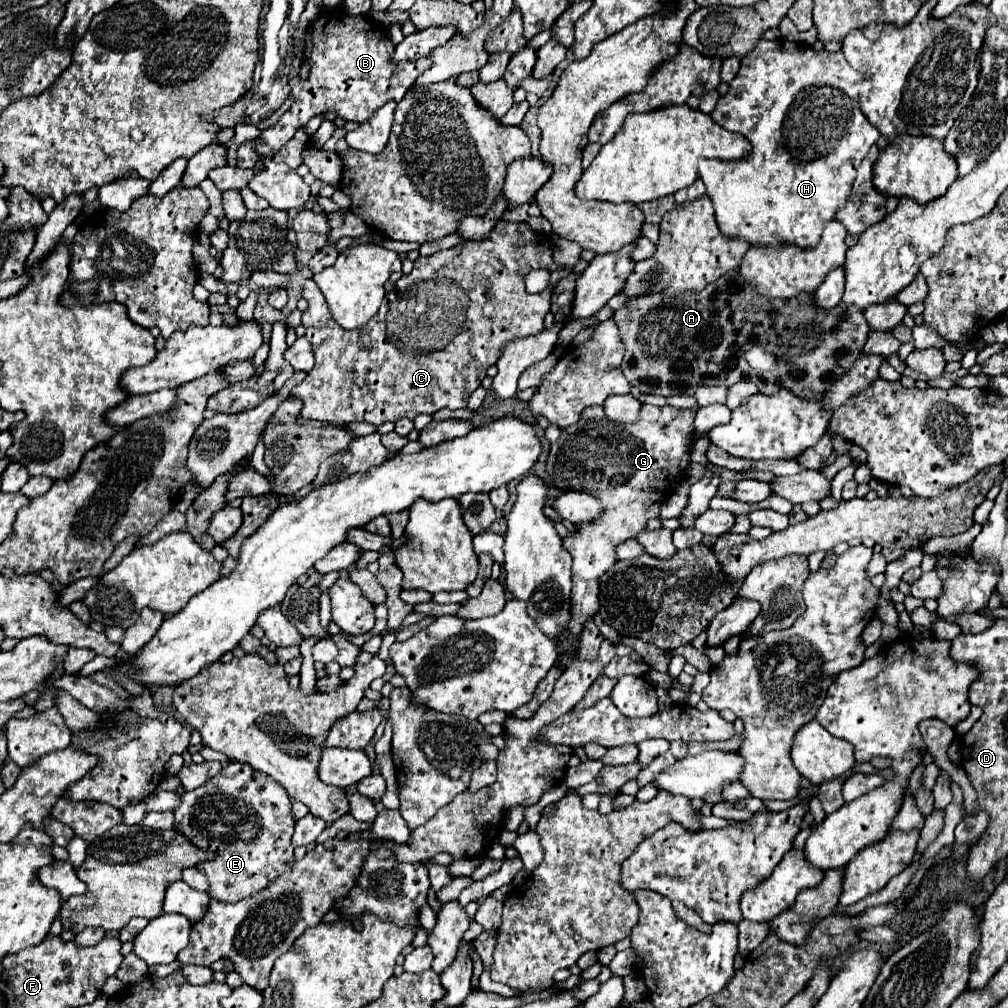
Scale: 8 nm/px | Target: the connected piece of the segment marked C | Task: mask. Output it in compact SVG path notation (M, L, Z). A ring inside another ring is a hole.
M498 220L492 232L482 240L460 242L450 250L440 250L434 256L418 256L414 260L414 270L406 274L406 282L402 282L402 290L406 286L430 286L438 298L442 294L466 294L466 314L462 314L462 330L454 330L454 338L450 338L450 346L446 350L434 350L434 354L402 354L390 338L386 338L386 314L376 314L366 326L358 330L342 330L332 318L326 300L314 280L306 280L302 286L302 296L308 300L308 308L302 314L302 324L306 326L306 338L312 342L312 350L316 356L314 368L306 374L306 378L292 390L294 396L300 396L304 402L302 414L298 418L300 424L308 420L318 420L332 426L342 426L354 420L362 420L374 426L384 422L396 422L398 418L414 420L418 414L434 414L442 408L458 410L464 408L468 396L480 386L486 376L486 370L496 364L500 356L500 348L520 336L538 334L544 328L544 316L550 310L550 294L552 288L562 280L570 270L560 270L552 260L552 246L546 234L534 232L526 222L506 222ZM546 268L552 278L546 290L538 294L528 294L524 286L524 276L530 270Z

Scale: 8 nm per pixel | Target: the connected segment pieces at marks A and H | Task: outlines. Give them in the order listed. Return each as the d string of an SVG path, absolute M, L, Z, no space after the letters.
M730 270L716 282L708 284L700 292L682 292L674 296L666 296L662 292L644 294L640 298L628 300L620 310L614 312L612 320L620 330L620 338L624 342L624 358L622 358L622 372L630 386L638 388L642 394L688 394L692 396L698 386L726 382L726 388L748 380L748 364L742 362L744 352L754 344L770 350L776 356L778 368L768 372L766 376L758 376L752 380L760 392L772 394L776 390L790 390L802 398L816 398L822 396L828 386L834 384L858 358L862 346L866 342L866 334L870 332L868 322L860 308L854 304L838 304L830 310L824 310L816 304L814 294L802 292L790 300L768 300L762 298L750 282L738 272Z
M786 38L772 42L760 40L758 46L742 58L736 78L730 82L728 92L720 96L710 118L722 128L748 138L752 152L742 160L700 160L700 178L714 204L722 234L746 238L750 244L760 246L790 242L800 248L812 248L818 244L824 222L832 220L836 210L850 198L856 168L880 136L860 112L860 82L862 74L846 62L842 52L816 52L812 46Z

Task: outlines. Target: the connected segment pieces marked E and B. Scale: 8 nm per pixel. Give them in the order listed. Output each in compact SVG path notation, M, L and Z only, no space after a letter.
M228 762L222 770L204 782L196 790L188 790L182 794L178 808L174 808L174 830L188 838L198 848L206 848L214 852L214 858L208 862L198 864L196 868L208 876L210 888L208 896L220 902L238 902L248 898L270 882L274 882L280 874L292 870L294 864L294 846L292 846L292 832L294 832L294 818L292 818L292 802L288 792L274 782L268 774L254 770L252 766Z
M334 10L330 14L320 12L316 20L308 24L306 32L312 40L312 52L304 56L304 62L310 66L310 74L306 80L300 76L290 78L290 96L294 98L294 104L276 124L260 132L254 150L262 158L272 158L296 134L296 130L314 116L334 112L346 122L364 122L370 114L374 114L374 110L378 110L378 106L384 106L384 102L400 102L418 76L432 66L432 60L424 56L416 62L404 62L400 74L400 66L392 62L394 44L388 38L386 26L368 16L350 16L348 12L340 14Z

